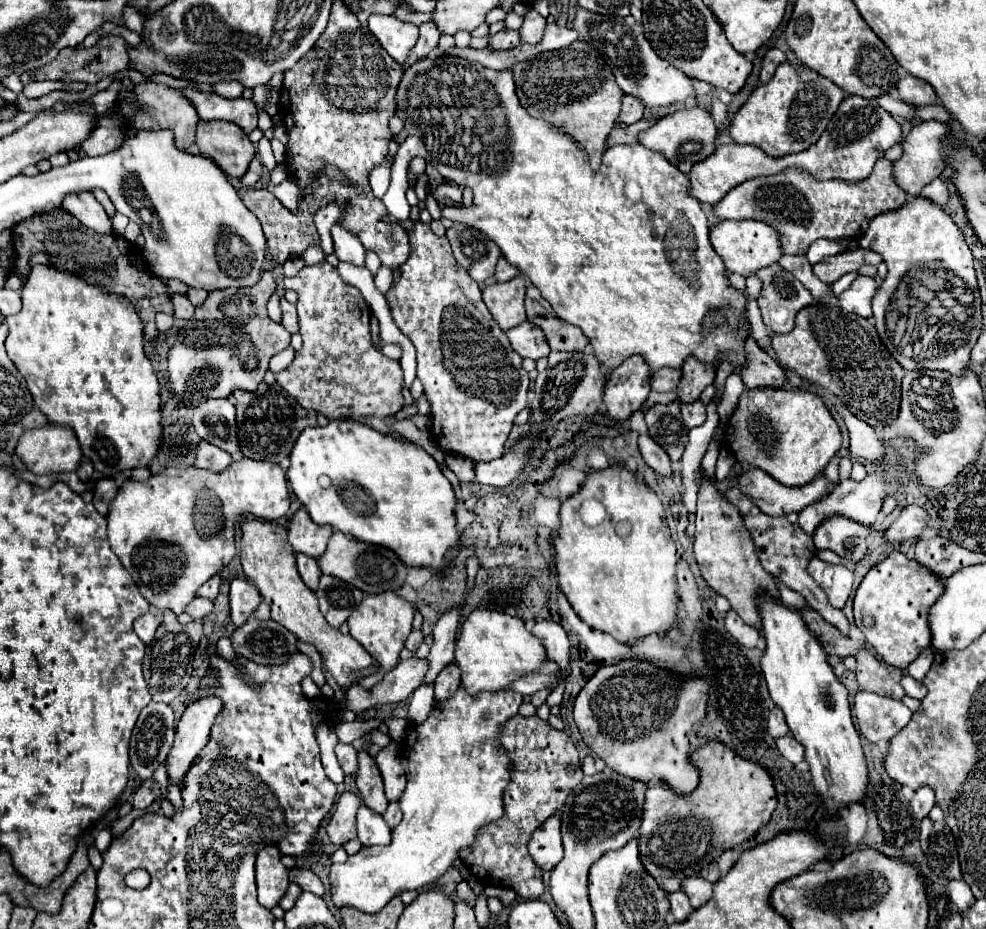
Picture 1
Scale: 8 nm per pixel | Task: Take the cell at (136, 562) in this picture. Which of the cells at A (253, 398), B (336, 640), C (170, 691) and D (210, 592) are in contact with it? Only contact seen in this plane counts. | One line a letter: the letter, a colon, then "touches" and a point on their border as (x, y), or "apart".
A: touches (261, 459)
B: touches (256, 519)
C: touches (171, 610)
D: touches (204, 583)

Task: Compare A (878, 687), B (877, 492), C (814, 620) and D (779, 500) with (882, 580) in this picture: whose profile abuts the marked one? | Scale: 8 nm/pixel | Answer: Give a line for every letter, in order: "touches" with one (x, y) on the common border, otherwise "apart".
A: touches (887, 665)
B: apart
C: touches (869, 644)
D: apart

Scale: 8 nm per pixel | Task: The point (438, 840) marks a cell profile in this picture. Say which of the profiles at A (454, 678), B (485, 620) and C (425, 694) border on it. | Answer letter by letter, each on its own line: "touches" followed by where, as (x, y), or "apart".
A: touches (450, 696)
B: touches (481, 692)
C: touches (426, 716)

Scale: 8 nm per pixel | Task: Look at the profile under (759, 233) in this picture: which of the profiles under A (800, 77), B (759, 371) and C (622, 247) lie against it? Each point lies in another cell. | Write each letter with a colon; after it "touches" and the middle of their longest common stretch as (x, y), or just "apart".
A: apart
B: apart
C: touches (716, 251)

